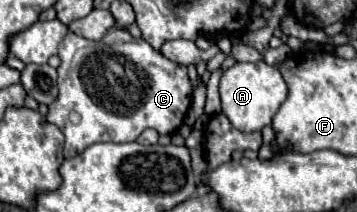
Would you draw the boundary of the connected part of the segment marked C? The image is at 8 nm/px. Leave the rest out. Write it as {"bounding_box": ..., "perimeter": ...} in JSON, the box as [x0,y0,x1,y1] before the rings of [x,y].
{"bounding_box":[48,34,192,158],"perimeter":[[[66,34],[60,42],[60,66],[58,66],[58,98],[48,106],[48,122],[56,124],[64,136],[64,156],[72,158],[84,148],[96,142],[134,142],[146,128],[154,128],[160,134],[174,134],[190,108],[192,84],[186,66],[164,58],[146,40],[120,36],[112,42],[112,34],[94,42],[76,34]]]}

